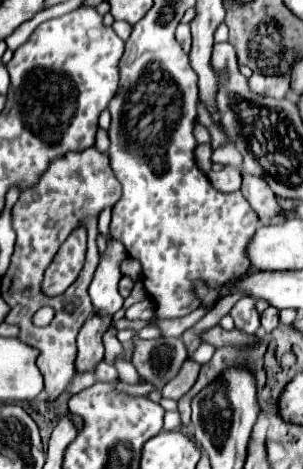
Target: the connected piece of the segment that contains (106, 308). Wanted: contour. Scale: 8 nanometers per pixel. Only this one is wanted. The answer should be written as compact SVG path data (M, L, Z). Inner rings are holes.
M108 239L106 251L100 253L100 263L90 283L90 297L96 313L114 315L122 307L124 299L118 293L118 281L122 279L120 263L124 257L124 245L116 239Z

